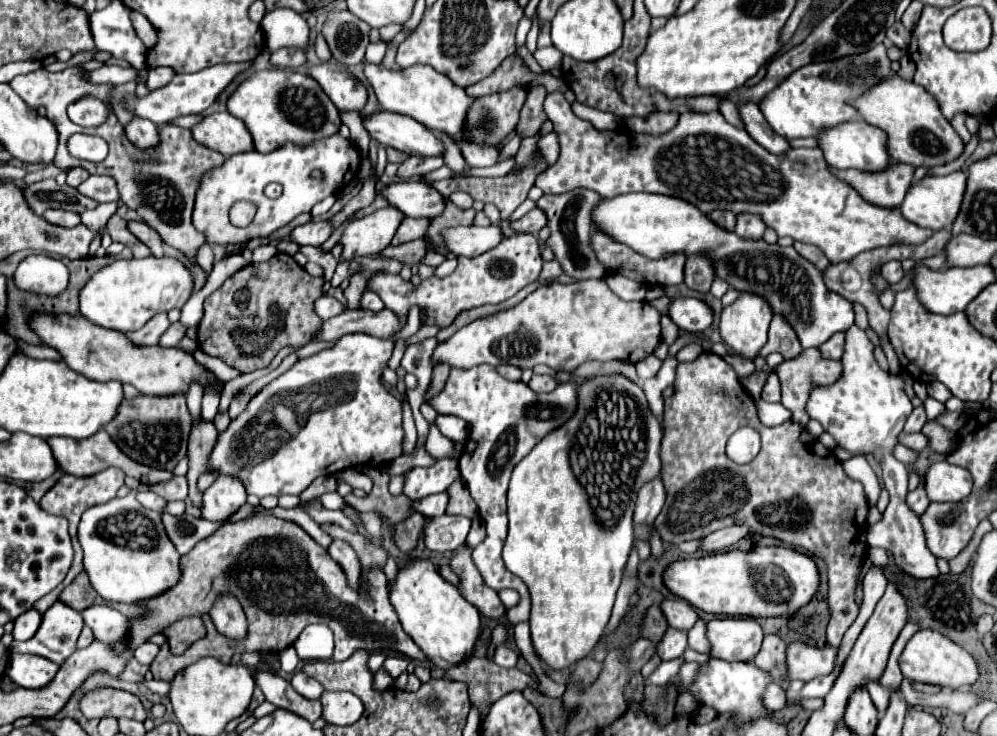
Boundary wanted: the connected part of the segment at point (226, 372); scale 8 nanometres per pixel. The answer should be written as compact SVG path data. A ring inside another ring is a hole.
M200 348L193 352L193 356L199 364L212 371L223 382L228 382L242 374L235 368L225 364L221 359L207 355Z

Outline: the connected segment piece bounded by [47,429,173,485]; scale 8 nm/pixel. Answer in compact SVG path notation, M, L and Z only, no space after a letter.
M103 429L99 433L95 433L95 437L87 437L83 441L71 441L69 437L49 437L47 441L51 445L51 451L55 453L55 461L59 461L59 469L63 469L65 473L71 473L75 477L89 477L89 475L95 475L107 467L119 467L125 475L139 479L143 485L163 483L163 481L173 477L171 471L151 469L151 467L145 467L145 465L131 461L125 453L121 453L121 449L111 441L111 437Z

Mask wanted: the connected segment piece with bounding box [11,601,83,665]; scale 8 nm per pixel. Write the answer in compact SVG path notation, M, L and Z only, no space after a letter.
M57 601L51 609L43 613L43 623L39 631L33 635L33 639L25 643L13 641L11 651L39 655L61 665L75 651L75 643L81 629L83 629L81 613Z

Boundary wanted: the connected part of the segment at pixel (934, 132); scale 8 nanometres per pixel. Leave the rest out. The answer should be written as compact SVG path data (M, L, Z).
M899 75L885 77L879 81L879 85L873 85L867 93L863 93L863 97L855 97L851 105L855 105L859 115L869 125L887 133L887 153L893 157L893 161L909 163L915 167L935 167L945 165L963 153L965 145L957 131L941 115L937 101L925 93L921 85L905 81Z

